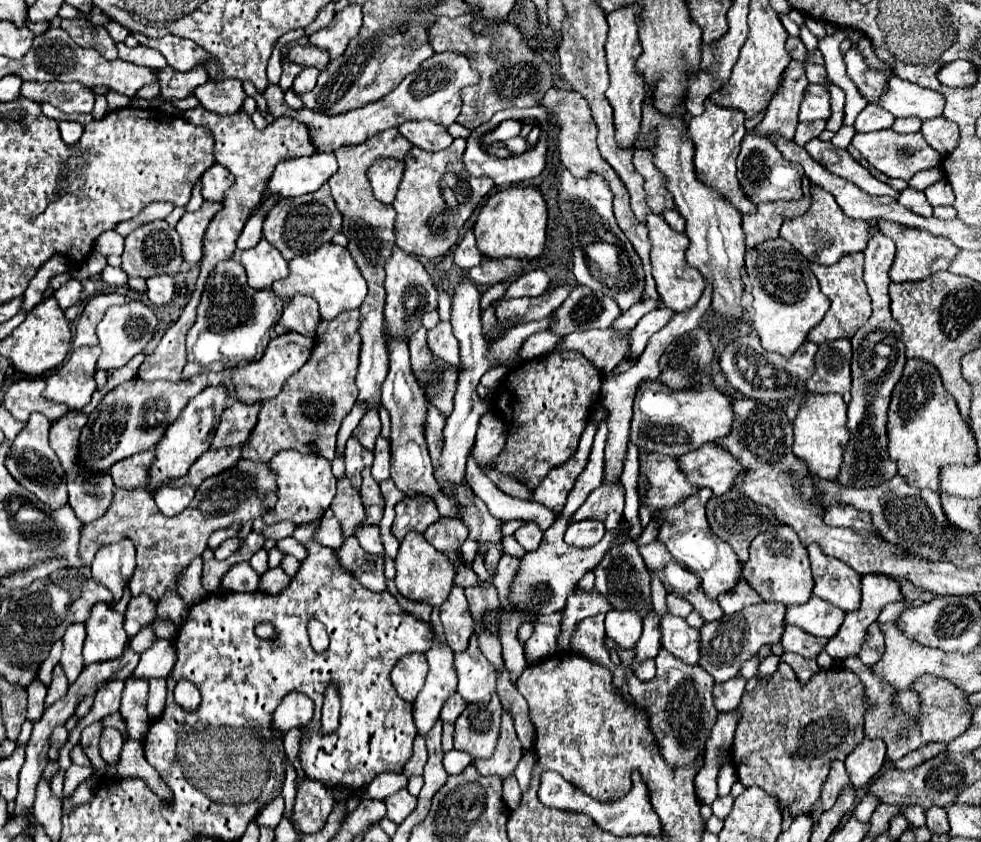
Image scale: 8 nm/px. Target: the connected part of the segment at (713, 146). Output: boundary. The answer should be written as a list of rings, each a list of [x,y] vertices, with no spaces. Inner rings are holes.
[[[706,100],[704,114],[690,118],[686,122],[686,132],[694,144],[696,178],[704,186],[720,192],[740,214],[754,214],[756,206],[750,200],[746,200],[746,196],[740,192],[740,184],[736,180],[736,158],[740,152],[740,142],[746,134],[744,116],[740,116],[740,112],[736,112],[736,110],[720,108],[720,106],[712,104],[710,100]]]

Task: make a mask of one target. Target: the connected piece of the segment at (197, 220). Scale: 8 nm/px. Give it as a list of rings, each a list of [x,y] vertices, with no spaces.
[[[206,200],[200,210],[186,212],[176,224],[176,230],[182,238],[182,252],[186,262],[200,262],[206,228],[220,210],[222,210],[222,202]]]

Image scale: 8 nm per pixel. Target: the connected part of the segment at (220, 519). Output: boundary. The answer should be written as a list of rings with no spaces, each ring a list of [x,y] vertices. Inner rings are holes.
[[[238,460],[232,468],[206,478],[198,488],[192,504],[176,514],[176,516],[162,516],[162,512],[156,508],[156,502],[152,494],[146,488],[134,488],[134,490],[122,490],[114,486],[114,498],[104,512],[94,522],[82,524],[80,528],[80,546],[78,556],[80,560],[90,566],[92,556],[100,547],[114,543],[128,536],[136,546],[136,568],[130,580],[130,592],[132,596],[144,592],[152,600],[156,596],[162,596],[166,590],[176,590],[176,576],[180,574],[180,568],[192,560],[192,556],[198,556],[204,552],[208,538],[216,530],[224,530],[232,524],[244,526],[250,520],[264,516],[264,498],[266,492],[278,492],[276,486],[276,472],[270,468],[270,462],[262,460]]]

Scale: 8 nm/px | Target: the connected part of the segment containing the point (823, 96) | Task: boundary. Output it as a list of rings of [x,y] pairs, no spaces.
[[[808,84],[802,104],[800,104],[800,122],[812,122],[812,120],[826,120],[830,116],[830,96],[824,88],[816,88],[814,84]]]

